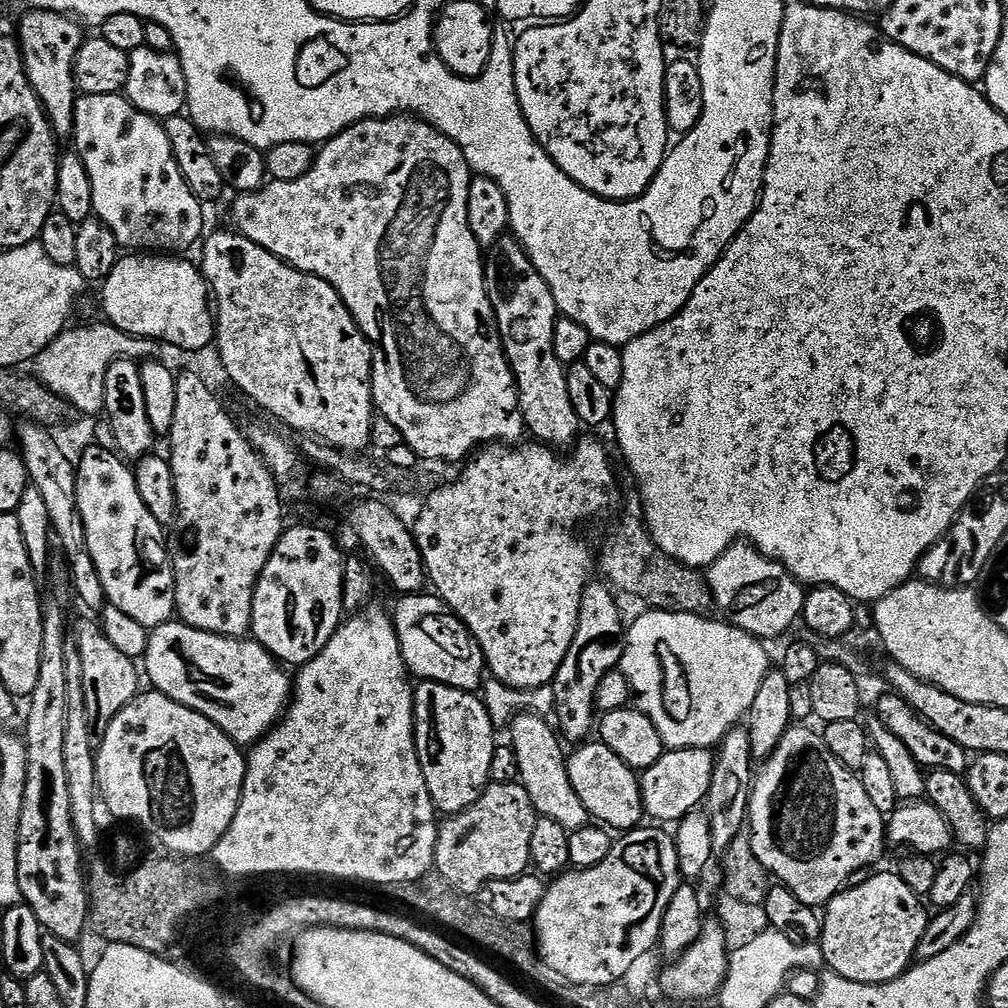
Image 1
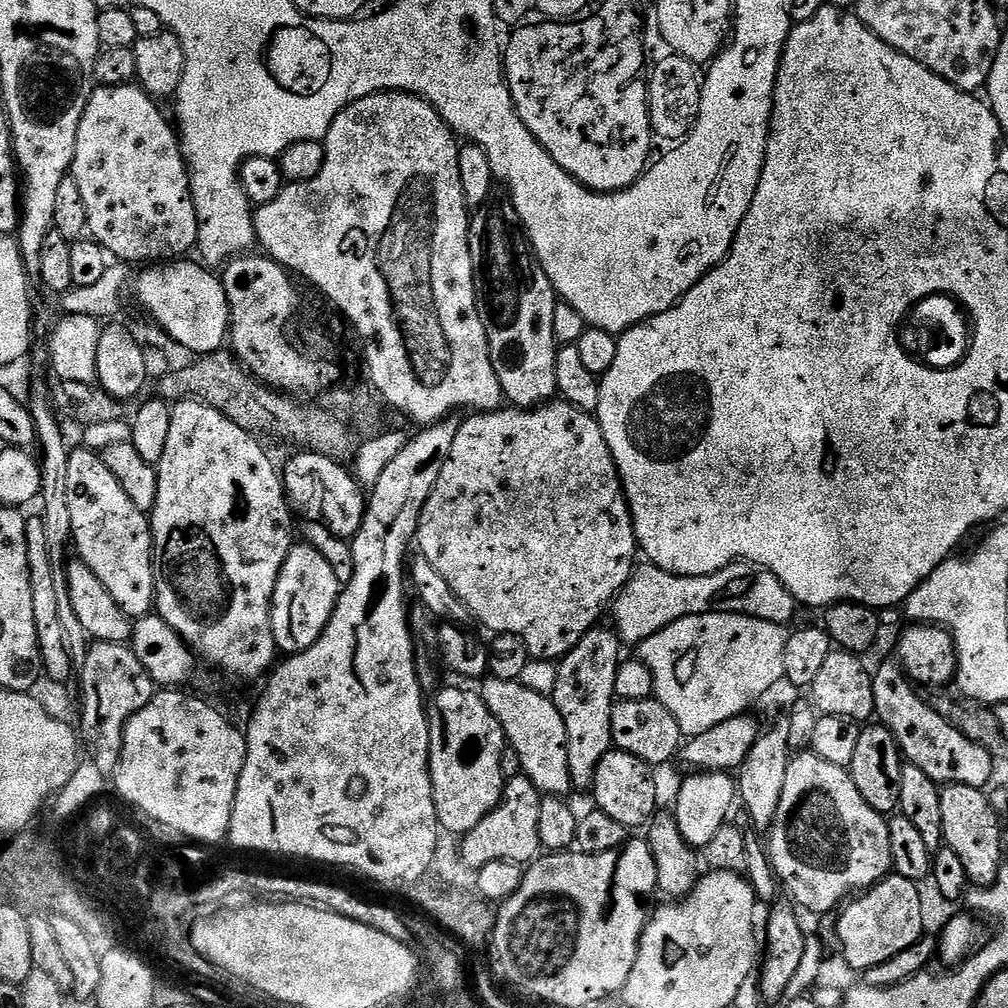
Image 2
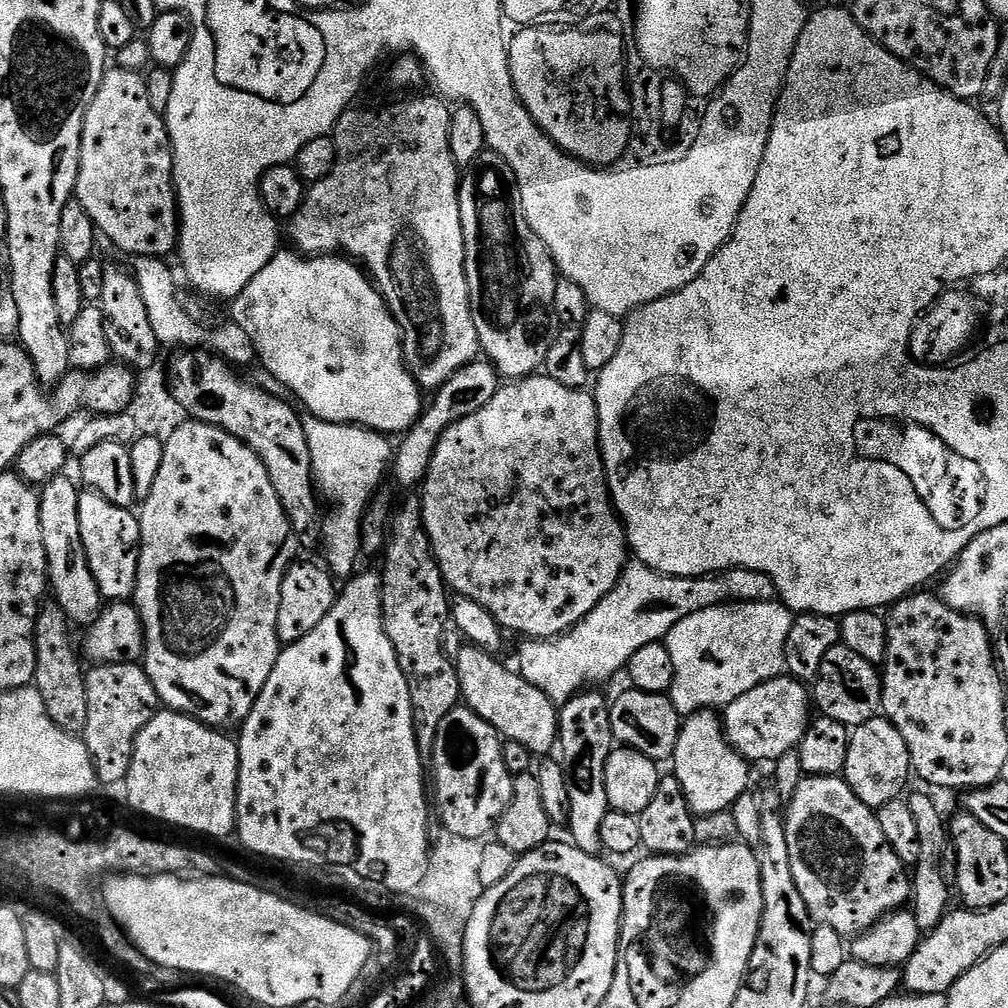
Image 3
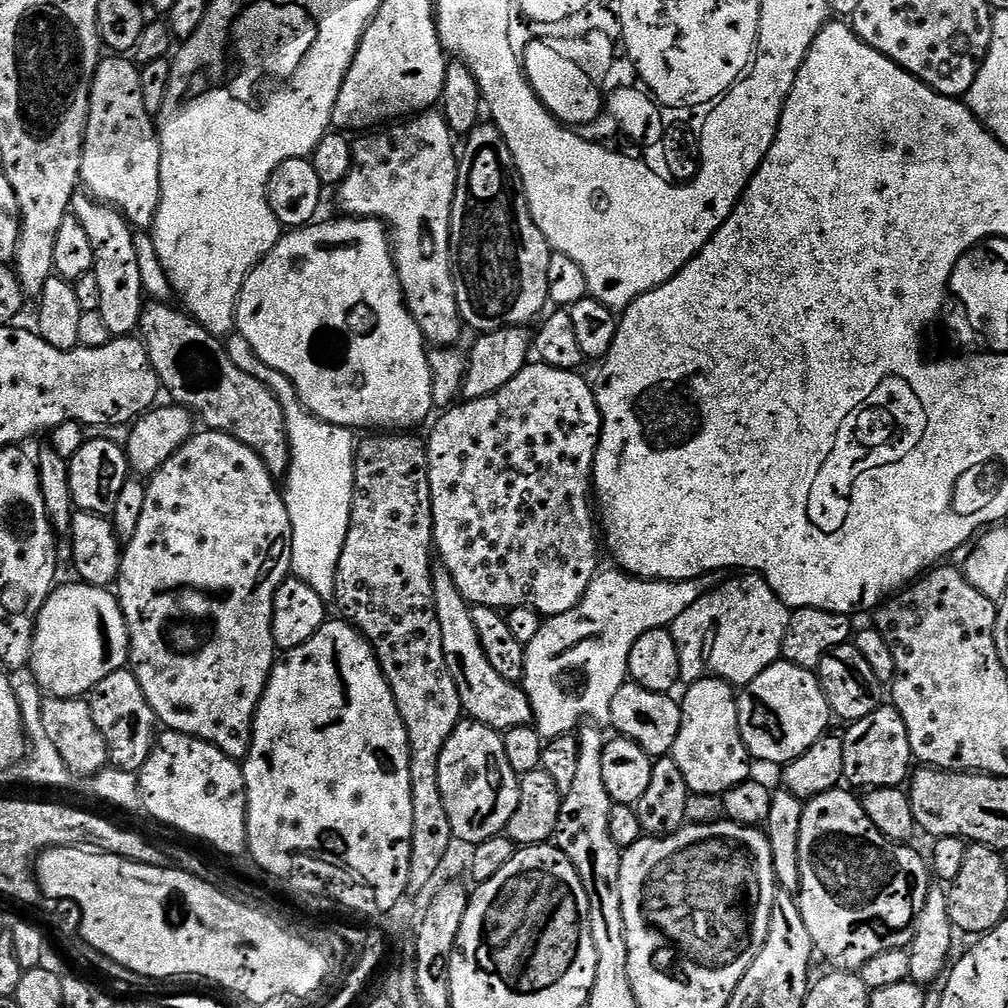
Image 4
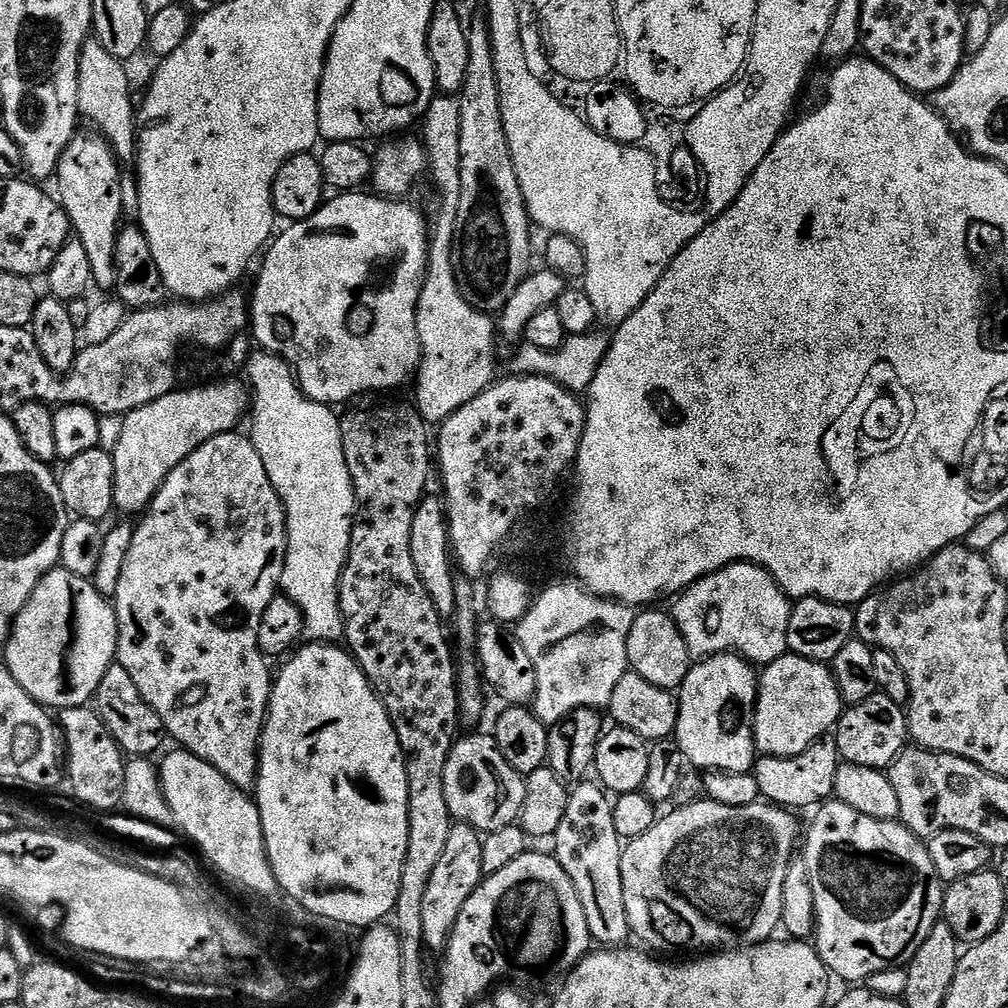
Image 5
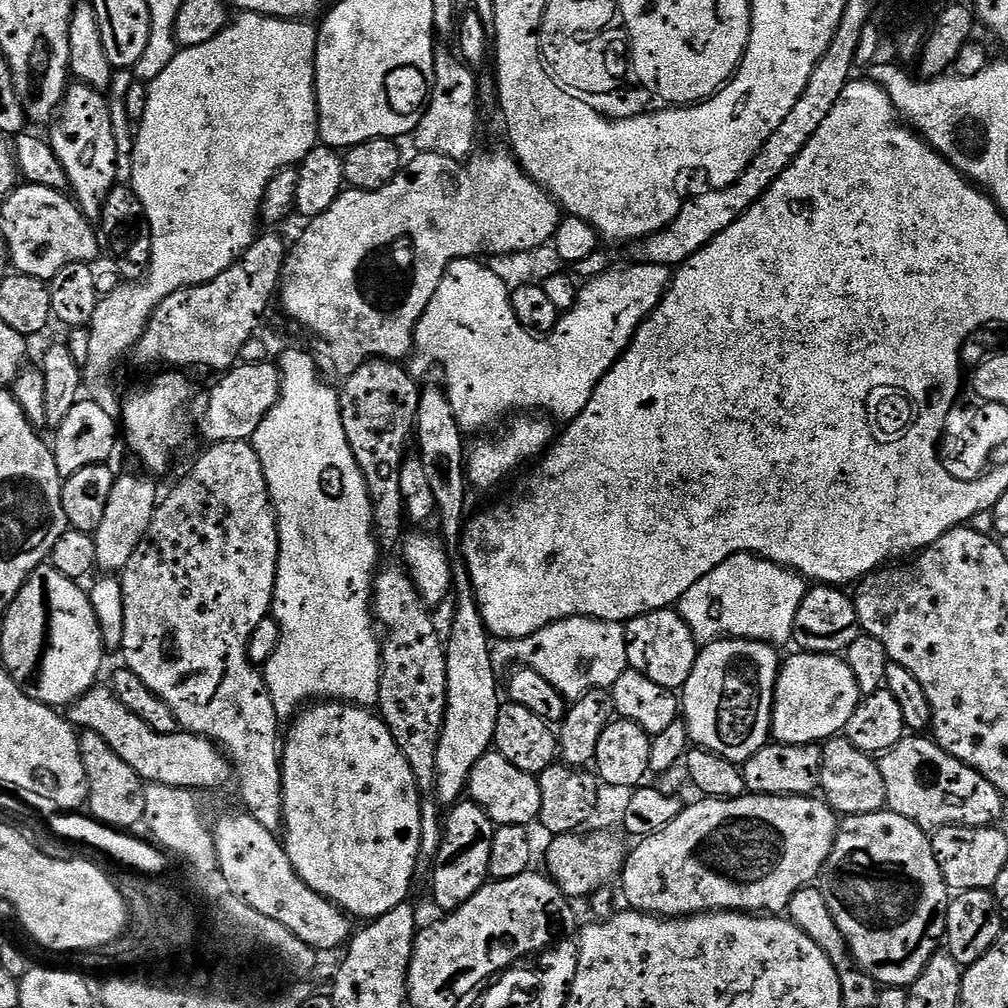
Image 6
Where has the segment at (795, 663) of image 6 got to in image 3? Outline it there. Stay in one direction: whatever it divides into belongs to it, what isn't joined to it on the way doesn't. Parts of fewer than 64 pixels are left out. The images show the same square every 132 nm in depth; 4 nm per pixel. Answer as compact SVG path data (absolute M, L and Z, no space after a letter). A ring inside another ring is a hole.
M781 674L773 680L763 680L754 690L742 694L723 709L724 734L739 756L749 762L768 760L775 762L787 752L797 751L800 739L806 734L814 716L814 704L810 692L801 681Z

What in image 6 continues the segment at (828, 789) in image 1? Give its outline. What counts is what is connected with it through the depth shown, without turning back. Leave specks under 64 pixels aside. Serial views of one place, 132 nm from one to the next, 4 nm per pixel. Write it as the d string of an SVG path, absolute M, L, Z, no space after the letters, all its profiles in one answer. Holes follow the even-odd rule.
M887 810L845 816L838 828L832 853L826 858L818 880L827 911L831 919L832 916L836 919L834 926L840 931L843 943L848 943L851 959L861 972L872 976L881 986L907 989L922 974L945 939L950 889L942 878L929 833L910 822L910 818Z

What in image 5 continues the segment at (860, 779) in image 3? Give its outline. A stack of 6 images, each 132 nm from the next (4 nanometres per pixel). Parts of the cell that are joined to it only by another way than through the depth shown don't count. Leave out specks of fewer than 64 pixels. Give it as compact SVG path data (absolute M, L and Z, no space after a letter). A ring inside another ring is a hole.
M877 694L861 704L853 704L834 728L834 739L843 763L887 770L905 748L909 747L908 713L901 705Z

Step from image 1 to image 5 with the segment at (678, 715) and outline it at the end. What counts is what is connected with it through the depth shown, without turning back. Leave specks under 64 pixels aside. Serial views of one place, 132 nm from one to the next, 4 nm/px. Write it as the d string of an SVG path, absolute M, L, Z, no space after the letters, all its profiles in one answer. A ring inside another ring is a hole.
M754 563L731 564L722 570L711 572L709 576L704 576L696 584L690 585L685 592L681 592L675 604L676 609L671 609L670 615L676 621L693 657L735 654L743 656L753 665L767 666L788 652L788 623L793 610L790 597L782 591L780 583L766 569L759 568Z

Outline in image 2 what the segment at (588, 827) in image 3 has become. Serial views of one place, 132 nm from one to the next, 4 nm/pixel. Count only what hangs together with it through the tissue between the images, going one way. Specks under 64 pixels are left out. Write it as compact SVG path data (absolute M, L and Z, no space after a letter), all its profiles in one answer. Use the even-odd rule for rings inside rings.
M593 627L591 632L569 650L559 661L551 697L558 706L558 714L566 722L568 765L573 789L591 789L598 762L613 751L612 706L616 696L616 675L622 663L622 641L611 627Z

